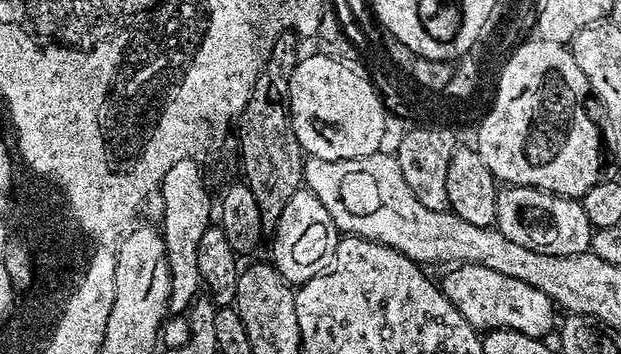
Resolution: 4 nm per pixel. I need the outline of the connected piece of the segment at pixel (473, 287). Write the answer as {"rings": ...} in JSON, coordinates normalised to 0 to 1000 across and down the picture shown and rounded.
{"rings":[[[742,740],[725,757],[729,760],[707,791],[707,811],[760,927],[841,938],[860,955],[882,952],[889,927],[892,935],[894,904],[890,915],[890,893],[884,884],[887,850],[874,819],[862,819],[862,808],[849,808],[849,797],[836,797],[781,746]]]}

